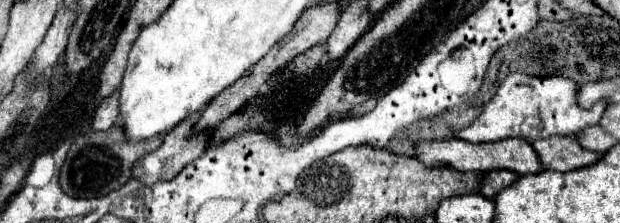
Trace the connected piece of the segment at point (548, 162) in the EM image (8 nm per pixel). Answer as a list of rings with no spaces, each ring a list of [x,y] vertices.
[[[552,136],[544,140],[532,142],[532,148],[536,150],[542,166],[546,170],[558,170],[558,172],[568,172],[576,168],[584,168],[594,164],[600,154],[584,150],[576,138],[572,136]]]

